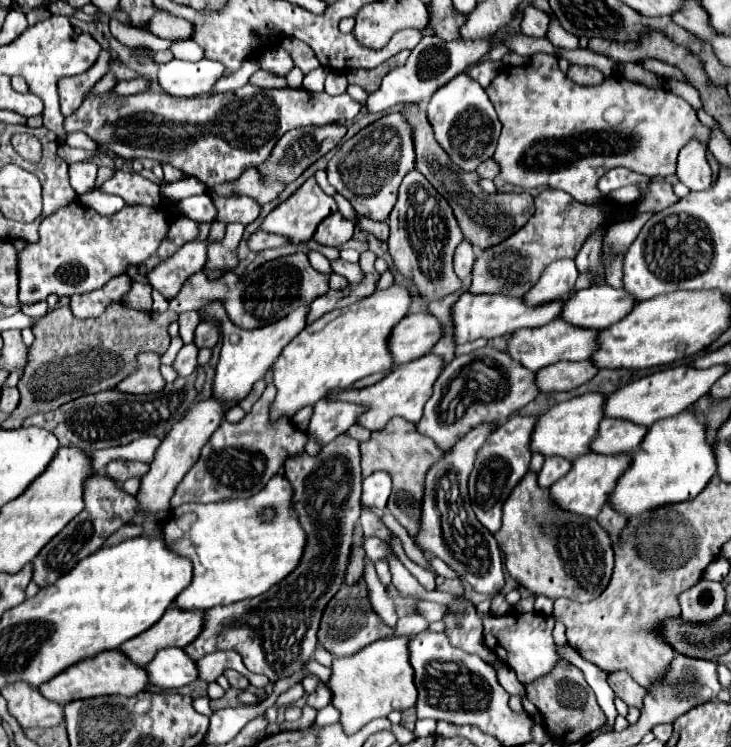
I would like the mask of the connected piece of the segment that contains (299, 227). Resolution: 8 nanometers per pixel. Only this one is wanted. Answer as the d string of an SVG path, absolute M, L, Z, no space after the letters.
M307 178L307 182L293 194L289 196L285 202L281 202L275 210L271 210L263 222L261 222L261 230L263 232L269 232L269 234L279 234L279 236L285 236L289 238L291 242L303 242L303 240L309 240L315 232L315 228L319 226L319 222L323 218L327 218L329 214L337 212L337 204L333 200L333 196L327 196L319 184L315 182L315 178Z

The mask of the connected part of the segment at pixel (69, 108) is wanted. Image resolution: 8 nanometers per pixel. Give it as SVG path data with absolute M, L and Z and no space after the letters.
M101 54L89 72L59 80L57 90L59 90L59 100L61 100L61 112L65 116L69 116L83 102L85 92L91 90L107 74L107 62L109 62L109 54Z

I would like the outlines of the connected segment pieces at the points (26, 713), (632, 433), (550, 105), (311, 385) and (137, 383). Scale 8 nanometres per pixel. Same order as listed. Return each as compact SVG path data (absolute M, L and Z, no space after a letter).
M25 682L11 684L3 688L1 694L7 700L9 714L17 718L21 728L53 728L65 718L61 704L45 700L37 688Z
M603 418L599 424L597 436L591 440L589 450L595 454L629 454L635 452L639 442L643 440L647 428L627 422Z
M541 54L541 60L533 58L527 66L509 66L507 70L501 70L485 92L503 124L497 150L493 154L493 160L501 170L495 178L497 190L503 190L507 184L521 188L547 184L549 188L565 190L579 202L595 204L603 198L597 190L597 180L603 172L623 166L649 178L669 176L677 170L679 150L689 142L689 138L693 140L693 136L697 136L701 144L707 146L711 134L711 130L699 122L695 108L673 92L651 90L643 84L625 80L621 74L605 78L599 86L577 86L561 74L557 60L549 54Z
M391 286L387 290L377 290L371 296L355 302L347 308L327 312L313 324L305 326L281 352L273 364L277 396L269 408L271 420L293 416L305 408L315 406L335 388L351 388L357 380L385 372L393 366L387 350L387 338L409 308L411 294L403 286Z
M141 352L137 354L137 372L121 380L117 390L129 394L151 394L159 392L163 386L165 382L159 374L159 356L155 352Z

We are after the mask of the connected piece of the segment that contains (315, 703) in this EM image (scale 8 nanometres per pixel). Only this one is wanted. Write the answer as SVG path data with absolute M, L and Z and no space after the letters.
M319 684L319 688L313 694L307 694L307 706L315 708L315 710L321 710L329 702L331 702L331 692L325 684Z

